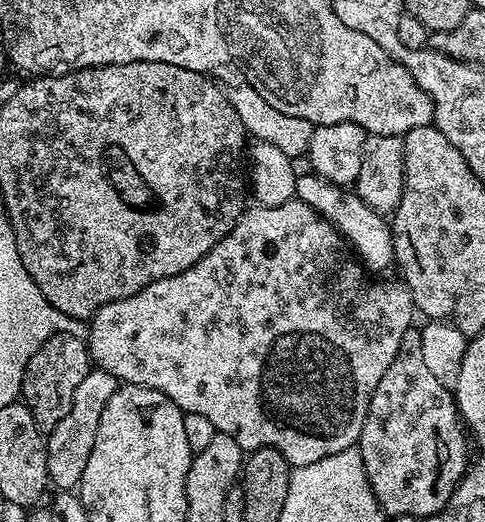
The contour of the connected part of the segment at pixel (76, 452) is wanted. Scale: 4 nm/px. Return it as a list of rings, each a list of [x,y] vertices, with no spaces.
[[[97,366],[91,367],[84,382],[76,386],[72,410],[68,410],[68,414],[64,414],[64,418],[60,418],[60,422],[56,427],[49,429],[45,437],[48,474],[53,487],[58,487],[58,490],[77,489],[84,474],[84,465],[88,462],[88,454],[92,454],[92,446],[96,442],[96,426],[100,426],[100,414],[104,414],[108,398],[112,398],[112,394],[116,394],[119,387],[117,378]]]

